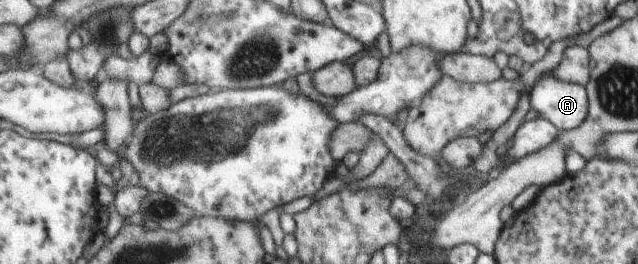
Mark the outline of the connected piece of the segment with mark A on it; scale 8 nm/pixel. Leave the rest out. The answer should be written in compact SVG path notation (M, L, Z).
M540 76L534 82L528 103L536 116L548 120L557 130L577 129L589 114L589 94L578 84Z

